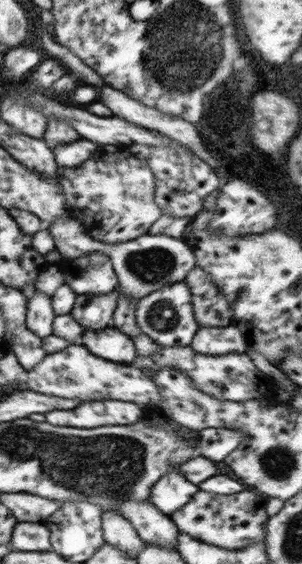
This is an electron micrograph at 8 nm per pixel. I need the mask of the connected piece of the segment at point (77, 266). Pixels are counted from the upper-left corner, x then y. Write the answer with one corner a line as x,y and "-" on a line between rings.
87,253
72,261
70,267
61,272
64,274
64,283
77,295
107,294
118,289
113,263
102,253

